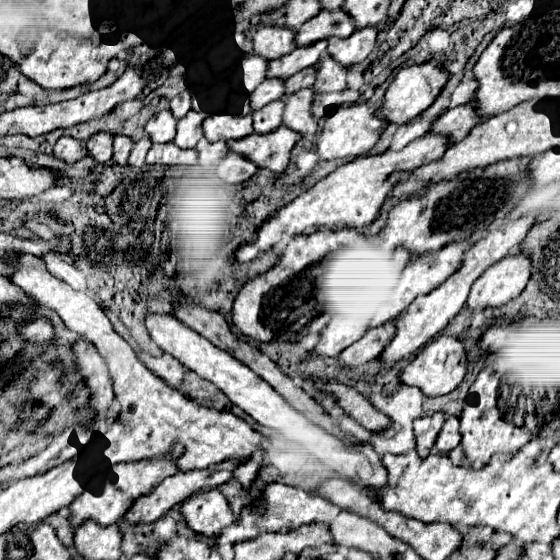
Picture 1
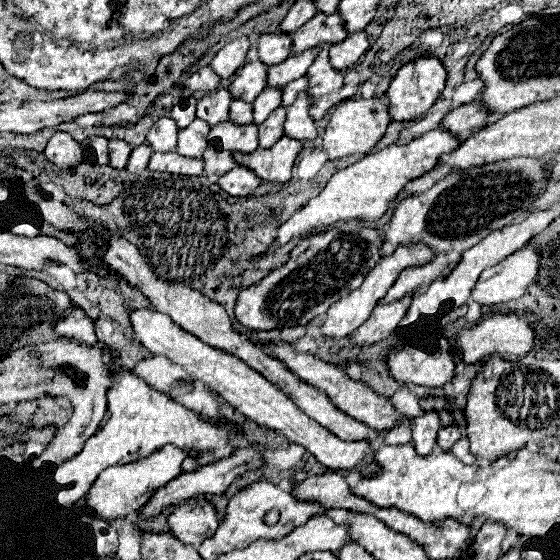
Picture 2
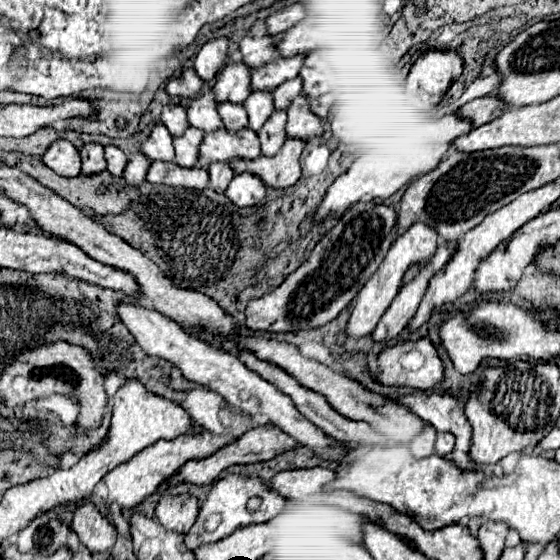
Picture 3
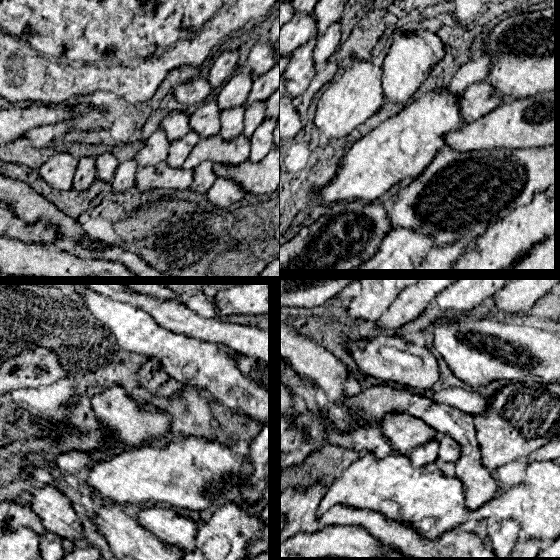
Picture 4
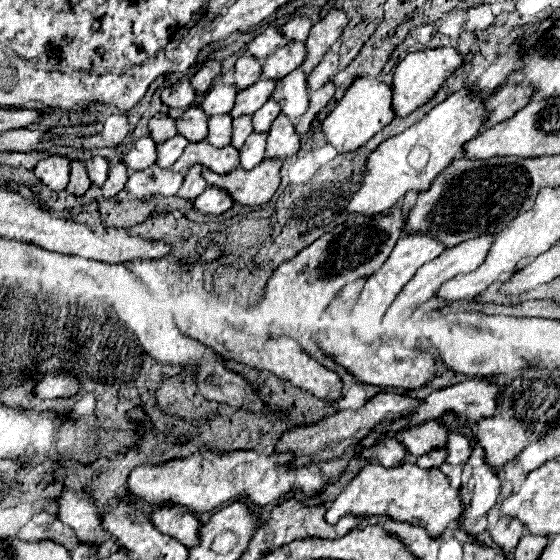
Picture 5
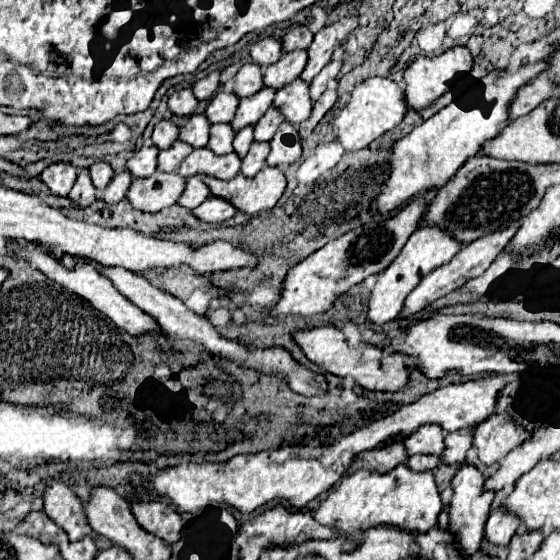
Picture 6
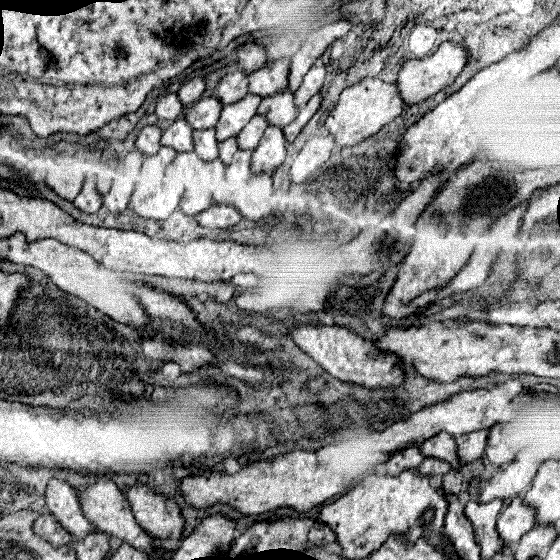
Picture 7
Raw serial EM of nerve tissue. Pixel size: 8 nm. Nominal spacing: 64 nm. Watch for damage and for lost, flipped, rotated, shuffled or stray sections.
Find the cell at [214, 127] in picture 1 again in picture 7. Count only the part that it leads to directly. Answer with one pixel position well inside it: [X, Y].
[185, 170]

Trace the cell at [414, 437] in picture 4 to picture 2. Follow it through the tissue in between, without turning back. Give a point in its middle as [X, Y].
[357, 400]

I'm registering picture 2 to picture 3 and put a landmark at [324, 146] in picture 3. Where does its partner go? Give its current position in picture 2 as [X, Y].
[314, 157]

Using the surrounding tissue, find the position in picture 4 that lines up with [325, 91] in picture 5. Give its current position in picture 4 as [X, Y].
[323, 72]

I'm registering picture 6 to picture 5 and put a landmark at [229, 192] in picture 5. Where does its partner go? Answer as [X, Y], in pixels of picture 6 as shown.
[237, 193]

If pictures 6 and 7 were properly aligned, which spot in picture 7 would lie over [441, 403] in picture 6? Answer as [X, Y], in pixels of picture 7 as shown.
[450, 404]

